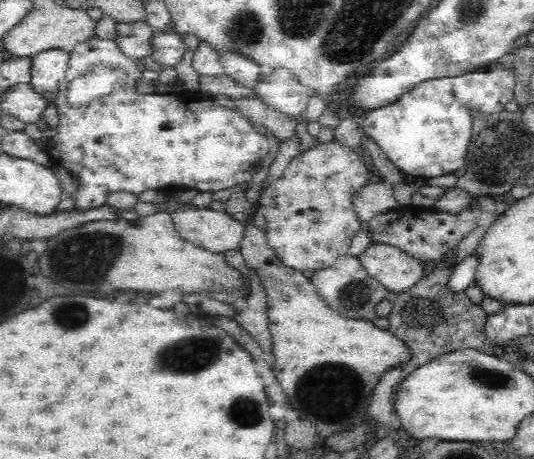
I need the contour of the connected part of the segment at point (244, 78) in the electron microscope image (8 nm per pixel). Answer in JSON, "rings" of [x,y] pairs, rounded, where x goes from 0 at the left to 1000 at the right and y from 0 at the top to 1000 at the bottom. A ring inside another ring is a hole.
{"rings":[[[419,118],[410,126],[419,166],[446,183],[446,187],[466,196],[474,194],[479,179],[485,176],[489,159],[494,157],[472,131],[453,126],[446,118]]]}

